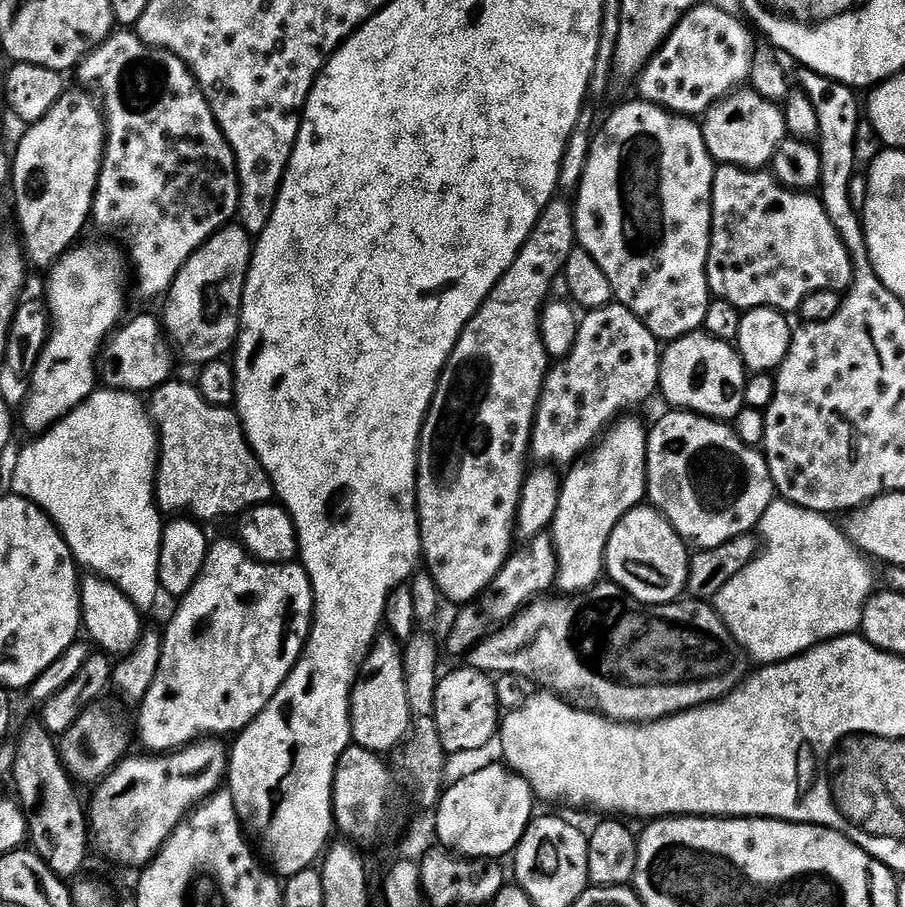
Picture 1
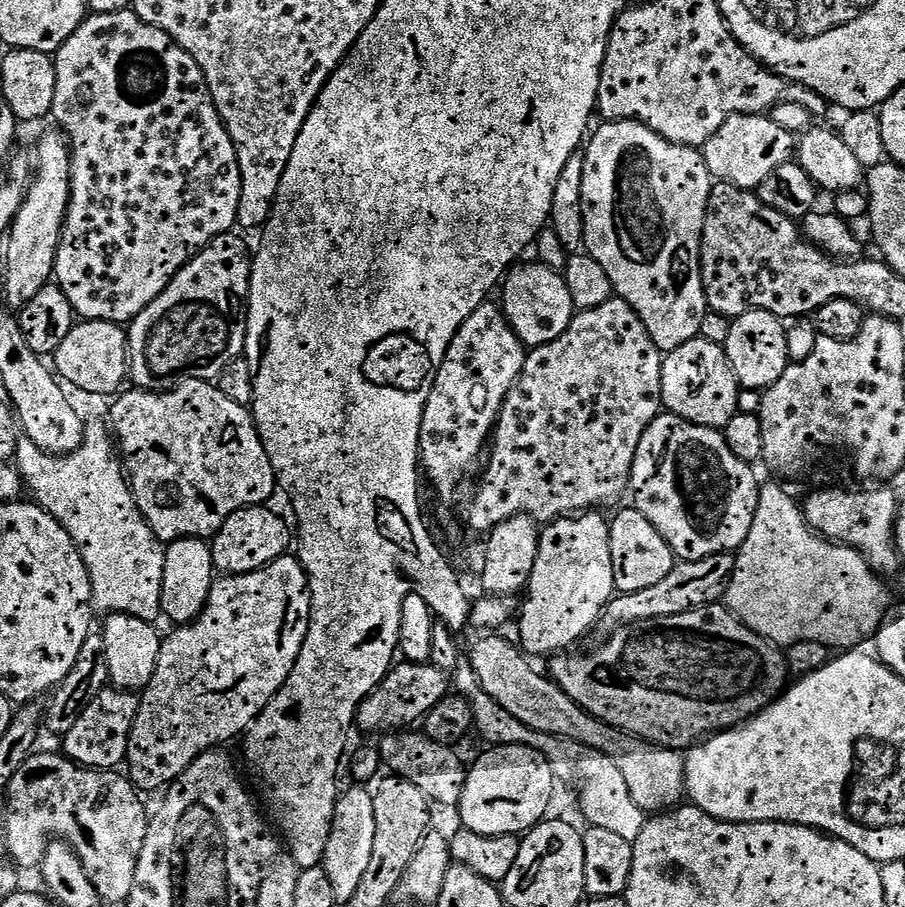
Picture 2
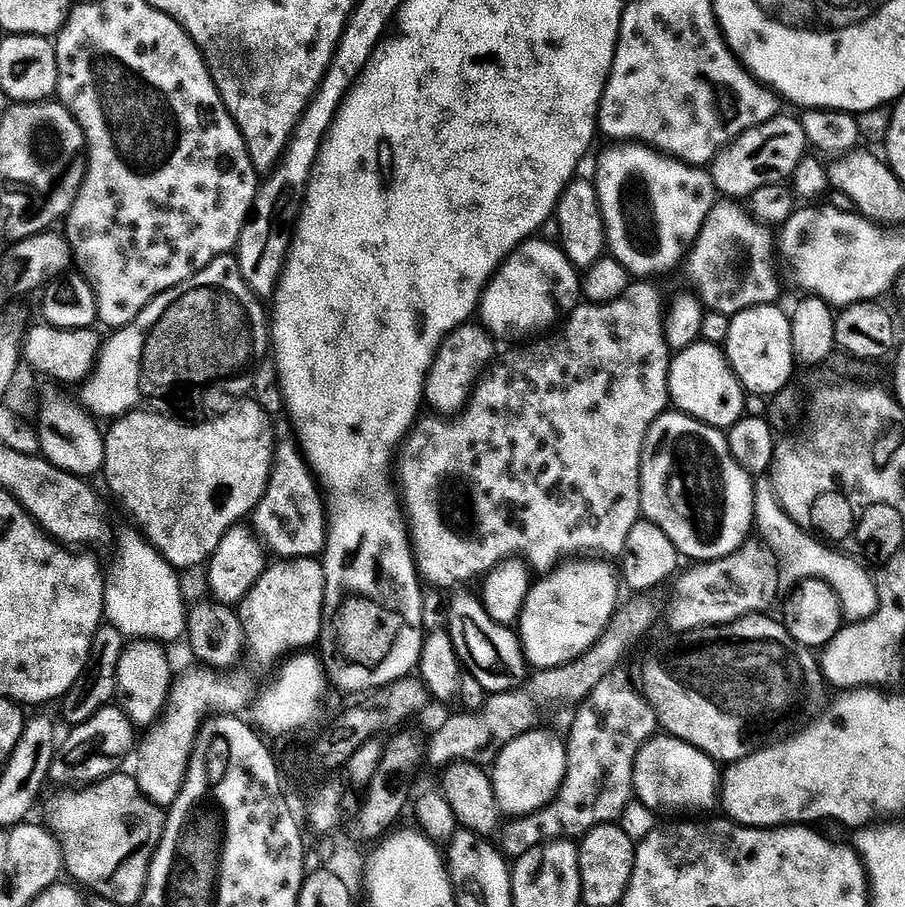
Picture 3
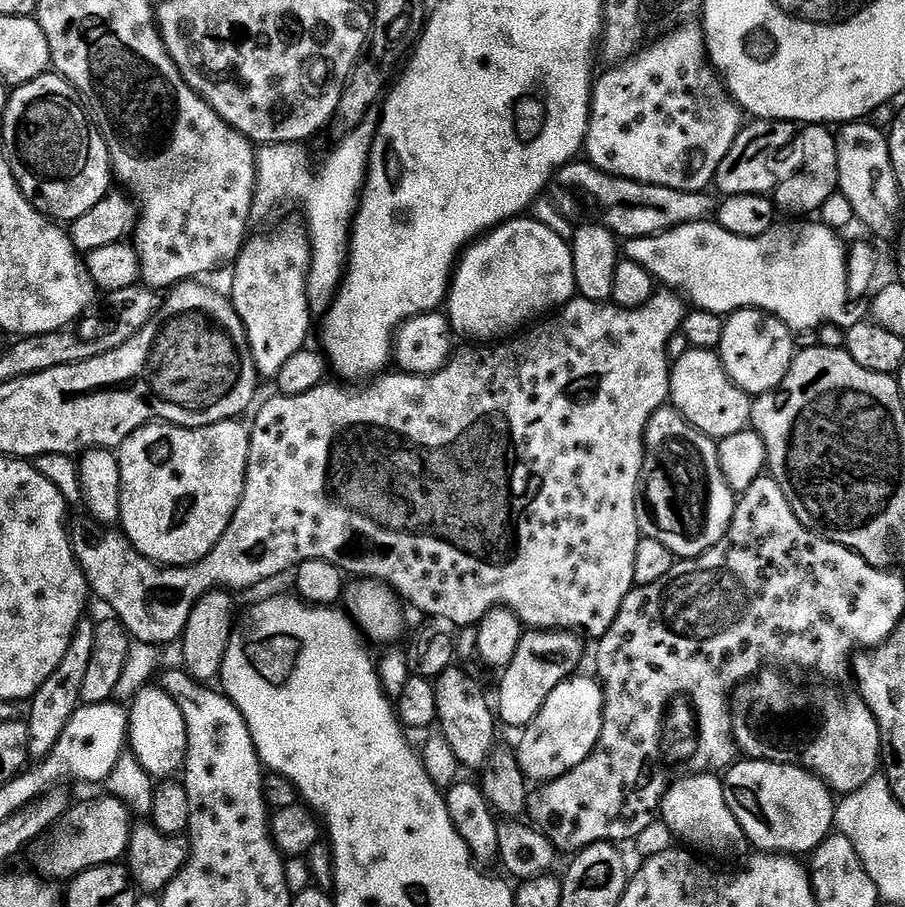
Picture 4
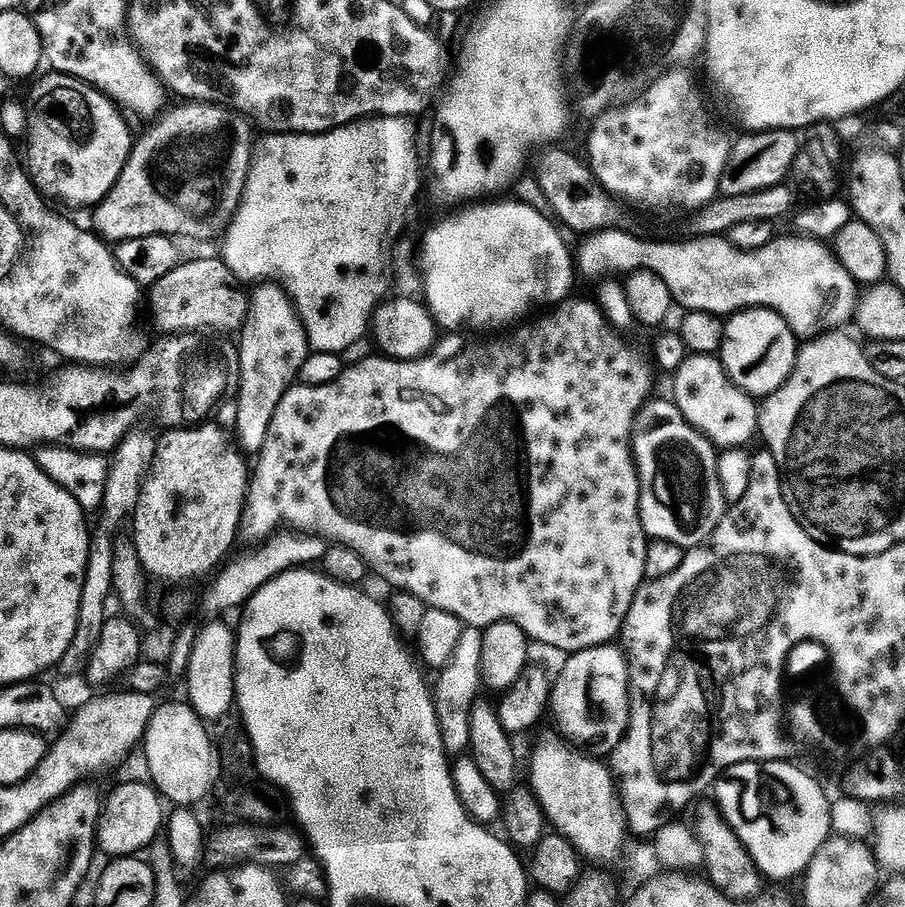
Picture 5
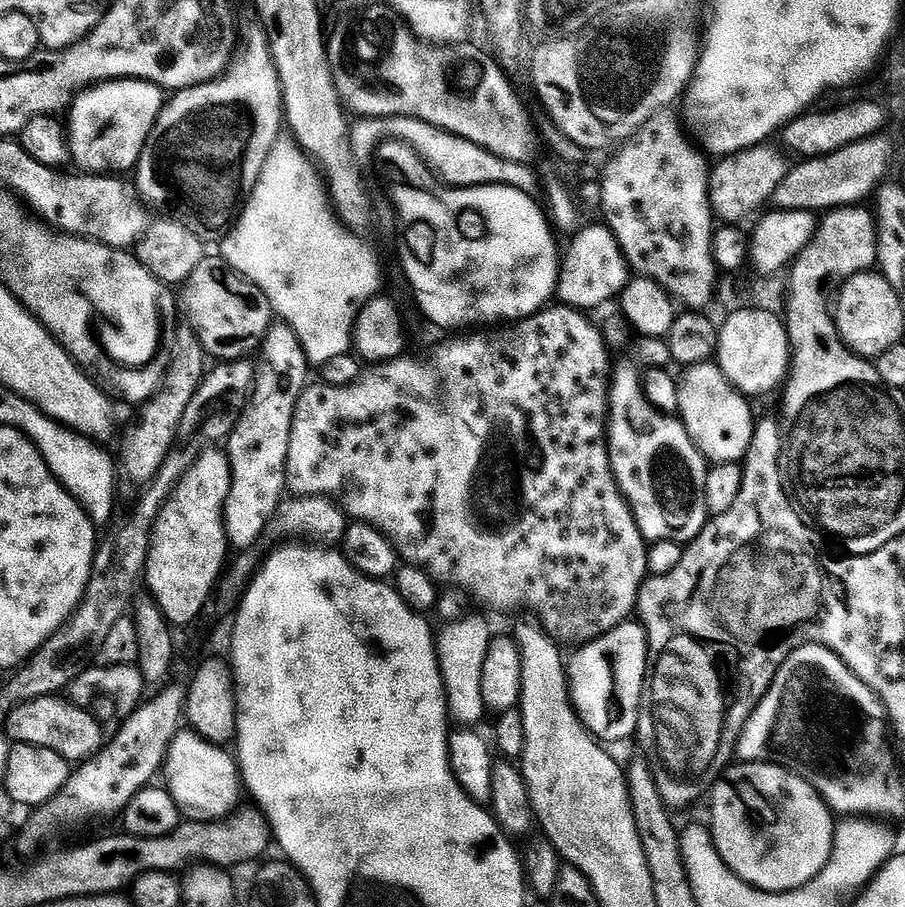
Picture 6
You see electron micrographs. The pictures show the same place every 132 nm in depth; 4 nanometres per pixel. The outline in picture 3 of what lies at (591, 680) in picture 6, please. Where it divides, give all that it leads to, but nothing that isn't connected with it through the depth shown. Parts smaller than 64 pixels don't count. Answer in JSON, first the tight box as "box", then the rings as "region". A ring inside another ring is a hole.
{"box":[490,731,568,817],"region":[[[550,731],[526,732],[499,749],[490,775],[500,809],[509,817],[523,817],[540,811],[556,797],[556,791],[564,781],[568,765],[568,746],[563,739],[559,740]]]}

